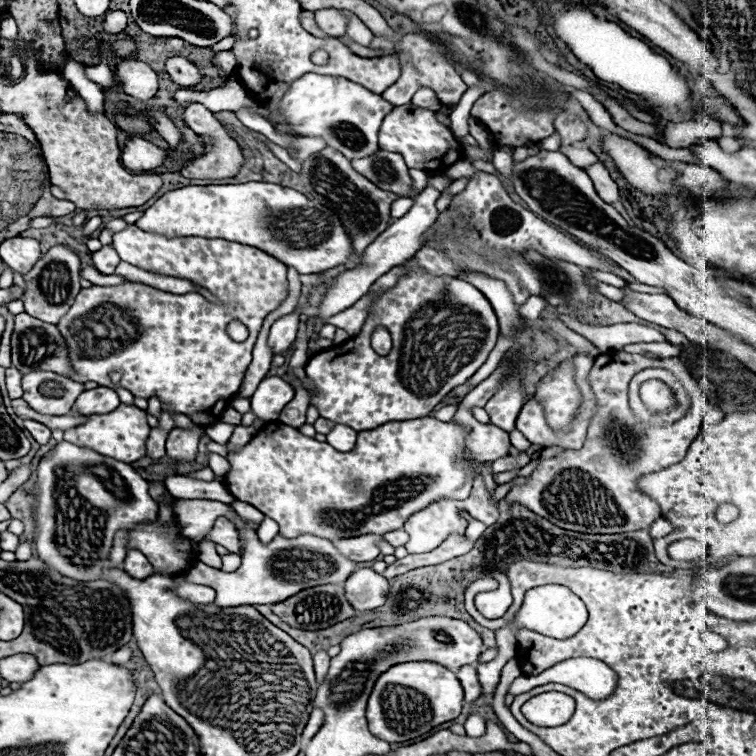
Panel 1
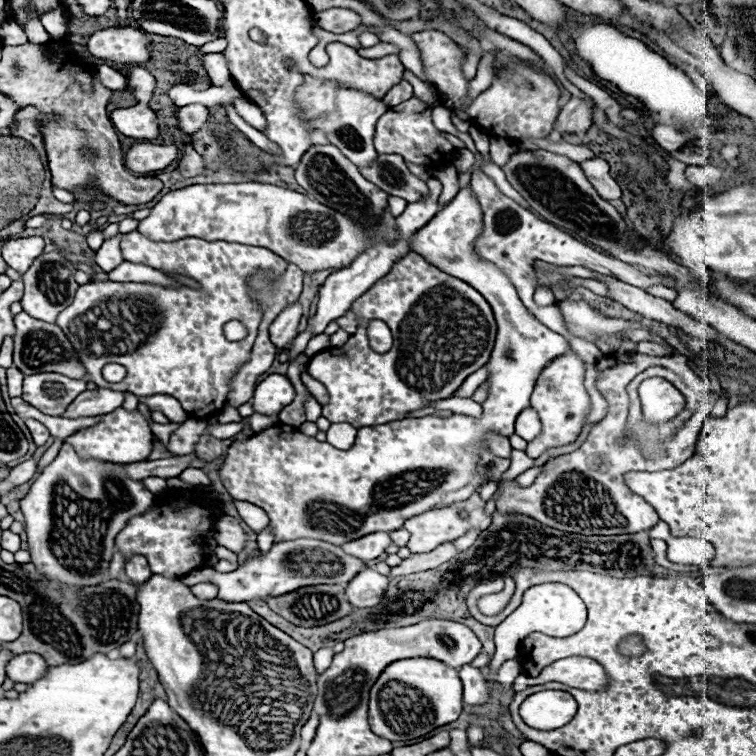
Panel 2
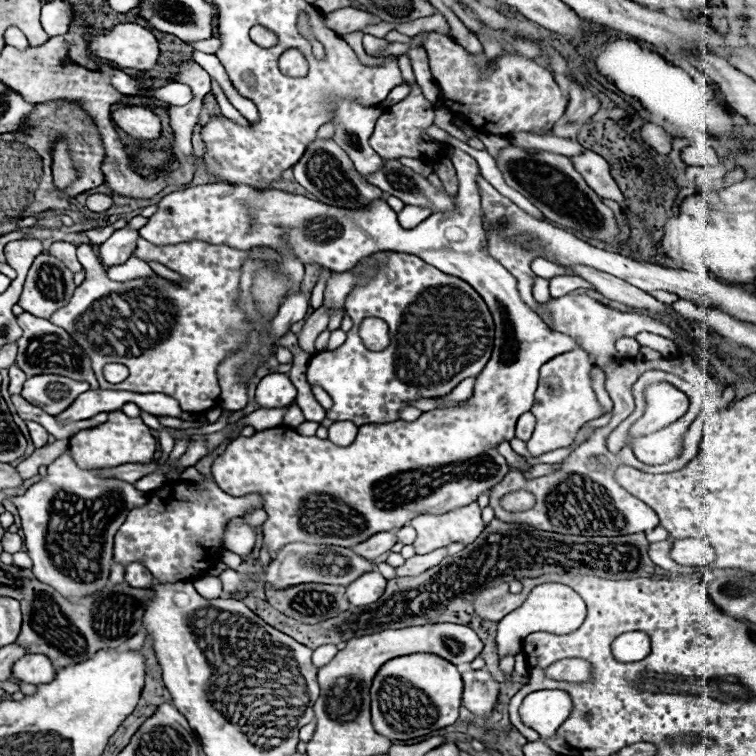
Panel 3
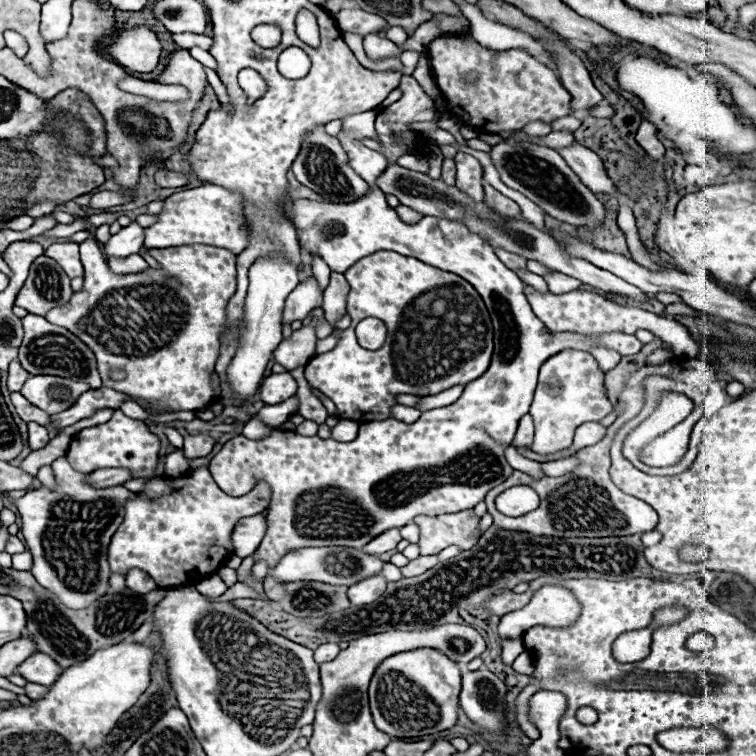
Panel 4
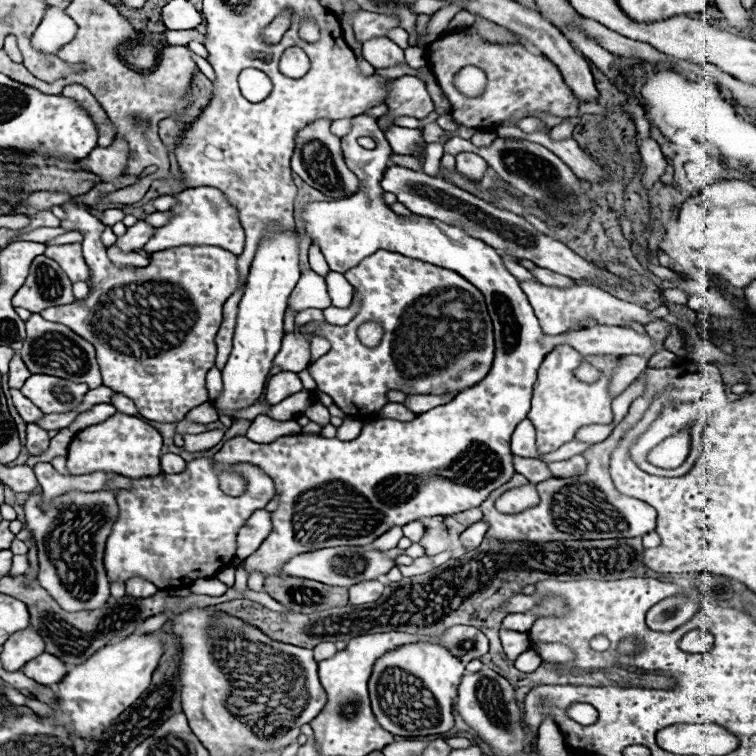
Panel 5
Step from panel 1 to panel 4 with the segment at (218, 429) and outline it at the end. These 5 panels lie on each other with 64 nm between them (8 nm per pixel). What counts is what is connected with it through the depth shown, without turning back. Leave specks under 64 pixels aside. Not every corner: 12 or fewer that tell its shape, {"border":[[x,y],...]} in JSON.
{"border":[[298,398],[264,406],[254,414],[262,424],[278,428],[298,410]]}

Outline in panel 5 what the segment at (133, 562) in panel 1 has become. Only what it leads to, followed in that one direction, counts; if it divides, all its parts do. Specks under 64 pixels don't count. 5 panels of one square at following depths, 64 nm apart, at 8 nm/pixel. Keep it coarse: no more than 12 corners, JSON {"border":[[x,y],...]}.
{"border":[[134,576],[126,582],[126,592],[134,598],[156,594],[152,582]]}

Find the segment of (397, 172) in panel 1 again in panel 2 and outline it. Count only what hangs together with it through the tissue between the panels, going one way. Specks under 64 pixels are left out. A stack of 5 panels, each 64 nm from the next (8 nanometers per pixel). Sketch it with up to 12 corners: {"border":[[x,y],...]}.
{"border":[[378,154],[360,174],[378,188],[418,202],[426,184],[398,154]]}

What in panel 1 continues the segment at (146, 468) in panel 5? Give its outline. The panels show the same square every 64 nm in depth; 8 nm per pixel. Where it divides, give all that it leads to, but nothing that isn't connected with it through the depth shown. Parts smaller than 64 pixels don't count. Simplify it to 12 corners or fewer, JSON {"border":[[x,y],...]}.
{"border":[[122,402],[64,440],[130,464],[146,454],[146,412]]}

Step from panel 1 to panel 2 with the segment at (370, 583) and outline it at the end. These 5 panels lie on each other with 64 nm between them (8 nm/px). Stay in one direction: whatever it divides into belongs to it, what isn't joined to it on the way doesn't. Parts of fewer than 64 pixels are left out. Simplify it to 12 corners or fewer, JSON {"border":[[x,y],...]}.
{"border":[[360,570],[346,586],[354,608],[378,606],[388,578]]}

